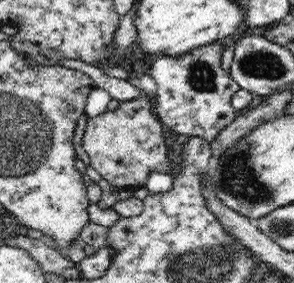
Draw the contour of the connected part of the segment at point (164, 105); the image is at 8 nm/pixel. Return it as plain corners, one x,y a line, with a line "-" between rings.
211,42
211,45
197,47
191,53
179,54
179,57
159,54
154,59
148,74
157,84
152,97
162,127
169,127
176,134
196,135
212,142
221,129
226,129
238,119
231,99
240,88
229,71
221,67
221,53
223,45

